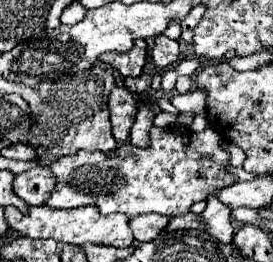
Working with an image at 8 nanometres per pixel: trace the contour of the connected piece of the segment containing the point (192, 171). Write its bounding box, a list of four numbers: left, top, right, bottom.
[45,125,237,217]

